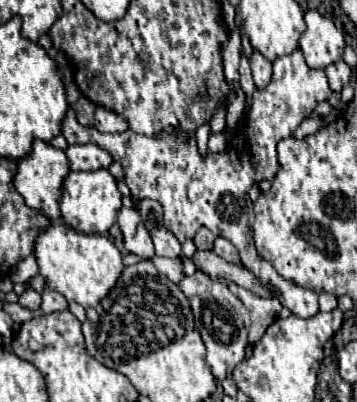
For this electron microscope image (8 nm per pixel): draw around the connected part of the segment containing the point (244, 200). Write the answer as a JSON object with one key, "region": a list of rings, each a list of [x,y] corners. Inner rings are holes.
{"region":[[[296,49],[290,55],[278,57],[274,63],[274,73],[272,73],[272,81],[264,87],[264,89],[256,89],[252,93],[252,103],[246,107],[246,125],[244,129],[230,141],[230,147],[222,153],[208,153],[206,157],[200,155],[198,145],[196,145],[196,133],[192,131],[160,131],[154,137],[148,135],[138,135],[132,129],[126,129],[124,133],[114,133],[114,135],[104,135],[94,127],[80,127],[76,123],[74,111],[70,109],[66,119],[64,119],[64,137],[72,139],[76,137],[76,141],[80,144],[96,143],[102,149],[106,149],[114,161],[118,161],[124,167],[126,173],[126,185],[132,191],[134,199],[144,199],[150,197],[154,201],[158,201],[164,207],[164,227],[168,231],[172,231],[176,235],[176,239],[180,243],[184,243],[186,239],[192,239],[196,235],[196,231],[200,227],[208,227],[216,237],[224,237],[230,243],[234,243],[234,247],[240,251],[242,257],[242,265],[246,265],[246,269],[250,269],[260,281],[266,281],[270,285],[274,285],[274,289],[278,289],[278,293],[282,293],[282,305],[288,307],[294,315],[298,317],[312,317],[314,313],[318,313],[318,295],[310,289],[302,289],[298,285],[294,285],[292,281],[282,279],[274,267],[264,261],[254,247],[252,241],[252,223],[254,223],[254,211],[252,211],[252,203],[248,197],[248,191],[252,185],[260,183],[260,181],[272,181],[280,169],[278,157],[276,157],[276,143],[282,137],[288,137],[294,133],[294,129],[312,115],[314,107],[322,101],[328,101],[332,95],[332,89],[328,87],[328,81],[324,77],[322,69],[312,69],[306,65],[304,55],[300,49]]]}

